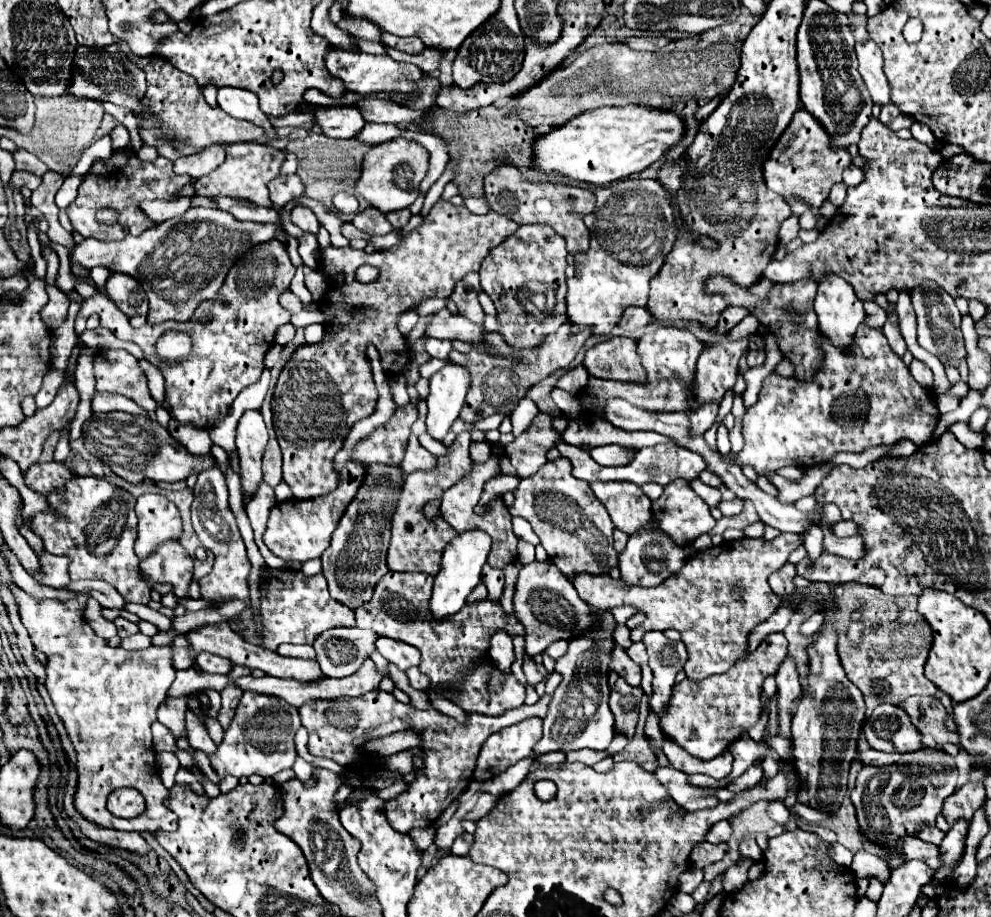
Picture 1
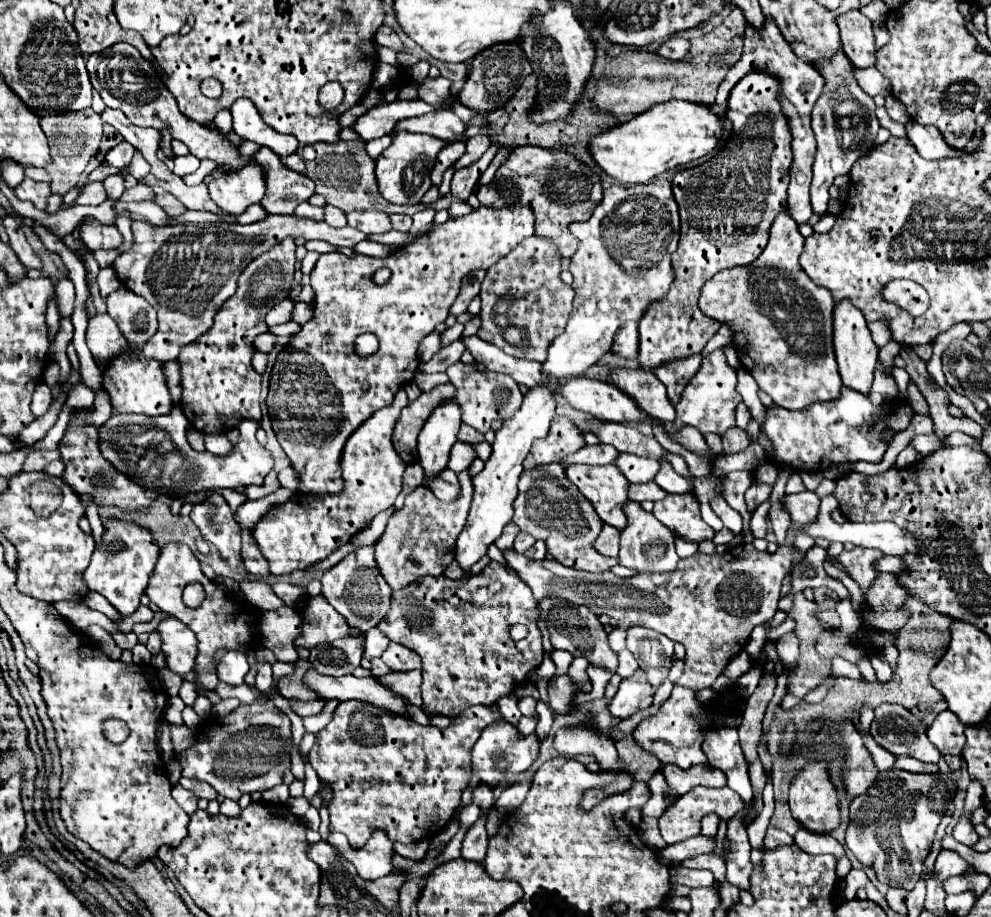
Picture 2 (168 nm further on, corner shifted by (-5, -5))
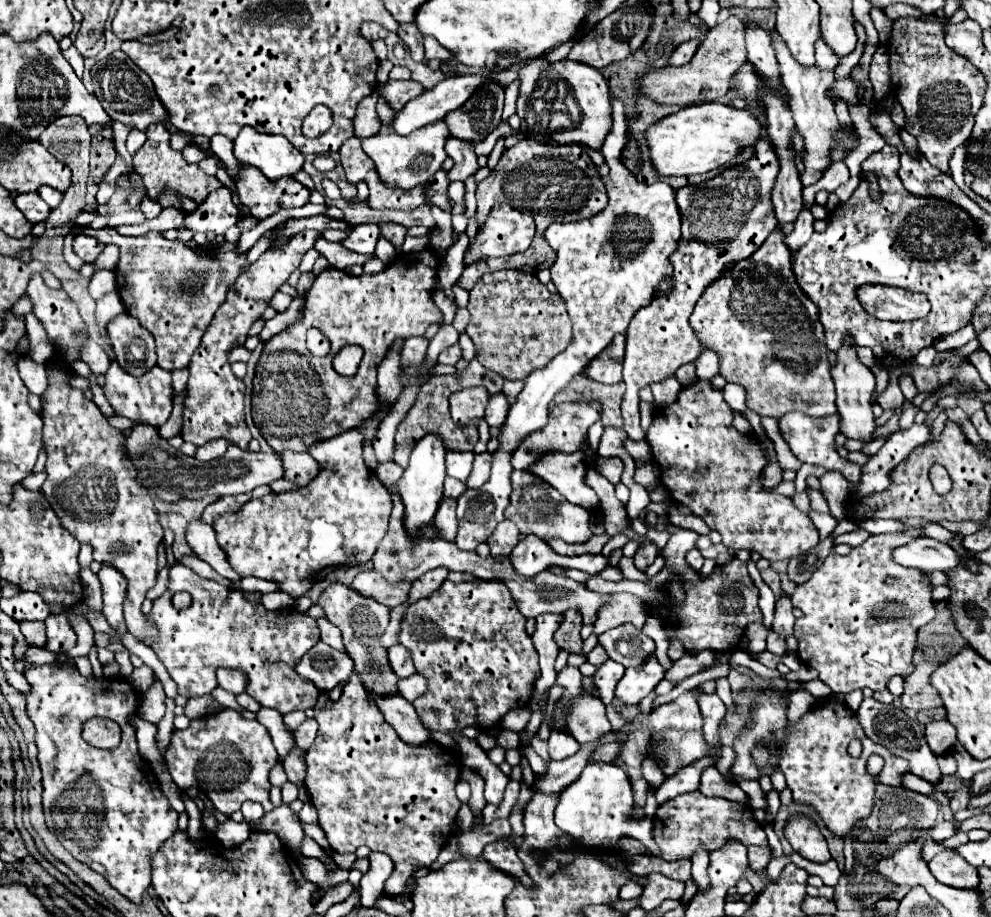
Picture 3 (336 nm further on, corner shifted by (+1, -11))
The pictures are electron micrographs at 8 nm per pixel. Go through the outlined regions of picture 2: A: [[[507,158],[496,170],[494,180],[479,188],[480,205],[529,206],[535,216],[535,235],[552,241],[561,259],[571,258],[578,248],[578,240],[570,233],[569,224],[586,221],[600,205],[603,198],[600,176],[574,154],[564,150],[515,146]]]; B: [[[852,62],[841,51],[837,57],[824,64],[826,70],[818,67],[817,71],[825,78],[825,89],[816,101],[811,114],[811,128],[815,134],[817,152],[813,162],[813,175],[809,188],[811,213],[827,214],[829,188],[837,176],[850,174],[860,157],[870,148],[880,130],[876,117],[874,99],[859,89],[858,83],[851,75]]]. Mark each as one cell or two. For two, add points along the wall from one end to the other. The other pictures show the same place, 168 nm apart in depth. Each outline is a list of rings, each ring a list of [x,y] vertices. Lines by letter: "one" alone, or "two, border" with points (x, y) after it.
A: one
B: one

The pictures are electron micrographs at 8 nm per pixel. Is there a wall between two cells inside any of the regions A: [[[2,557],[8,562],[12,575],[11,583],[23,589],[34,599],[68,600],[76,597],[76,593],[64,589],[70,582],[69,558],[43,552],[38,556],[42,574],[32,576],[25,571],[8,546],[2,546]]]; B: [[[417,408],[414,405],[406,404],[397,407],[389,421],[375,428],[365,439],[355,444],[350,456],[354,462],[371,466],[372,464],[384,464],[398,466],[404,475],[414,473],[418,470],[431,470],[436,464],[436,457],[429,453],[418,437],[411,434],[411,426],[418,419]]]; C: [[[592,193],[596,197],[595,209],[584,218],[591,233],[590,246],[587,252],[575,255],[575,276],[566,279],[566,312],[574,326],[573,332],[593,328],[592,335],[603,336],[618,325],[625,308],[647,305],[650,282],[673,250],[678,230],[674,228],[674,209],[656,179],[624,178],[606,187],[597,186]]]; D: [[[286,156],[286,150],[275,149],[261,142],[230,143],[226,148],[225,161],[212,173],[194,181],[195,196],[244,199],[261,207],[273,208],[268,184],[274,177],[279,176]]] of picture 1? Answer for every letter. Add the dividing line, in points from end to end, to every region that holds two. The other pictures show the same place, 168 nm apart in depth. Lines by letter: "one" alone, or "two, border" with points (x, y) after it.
A: two, border (33, 577), (42, 584), (63, 588)
B: two, border (411, 434), (405, 441), (402, 458), (398, 465)
C: one
D: one

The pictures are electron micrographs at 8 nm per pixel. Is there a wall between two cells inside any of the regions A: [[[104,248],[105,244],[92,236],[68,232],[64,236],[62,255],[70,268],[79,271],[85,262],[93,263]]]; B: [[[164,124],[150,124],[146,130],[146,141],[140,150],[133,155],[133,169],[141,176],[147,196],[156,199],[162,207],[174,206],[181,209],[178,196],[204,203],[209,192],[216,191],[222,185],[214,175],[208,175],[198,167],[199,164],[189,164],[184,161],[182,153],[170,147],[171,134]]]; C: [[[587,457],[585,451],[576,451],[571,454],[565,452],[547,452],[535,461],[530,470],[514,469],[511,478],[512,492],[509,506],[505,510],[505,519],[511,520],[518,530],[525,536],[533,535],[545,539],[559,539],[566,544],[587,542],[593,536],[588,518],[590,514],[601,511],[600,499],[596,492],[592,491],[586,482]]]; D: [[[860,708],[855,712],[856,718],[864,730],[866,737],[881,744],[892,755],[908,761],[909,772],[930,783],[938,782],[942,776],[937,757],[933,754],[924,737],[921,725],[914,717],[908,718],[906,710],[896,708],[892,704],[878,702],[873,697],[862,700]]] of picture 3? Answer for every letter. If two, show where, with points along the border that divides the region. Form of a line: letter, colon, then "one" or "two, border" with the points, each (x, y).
A: two, border (77, 235), (72, 240), (72, 248), (84, 263)
B: one
C: two, border (529, 470), (549, 483), (569, 502), (582, 505), (591, 512)
D: one

